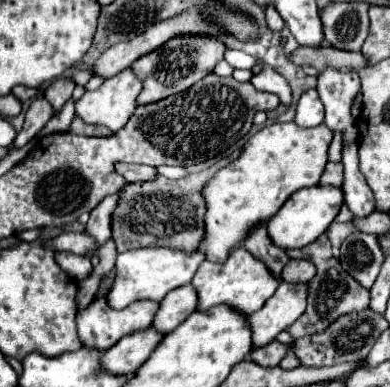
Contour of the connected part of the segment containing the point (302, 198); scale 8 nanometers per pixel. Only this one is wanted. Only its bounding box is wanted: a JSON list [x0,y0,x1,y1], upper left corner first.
[267,187,343,249]

